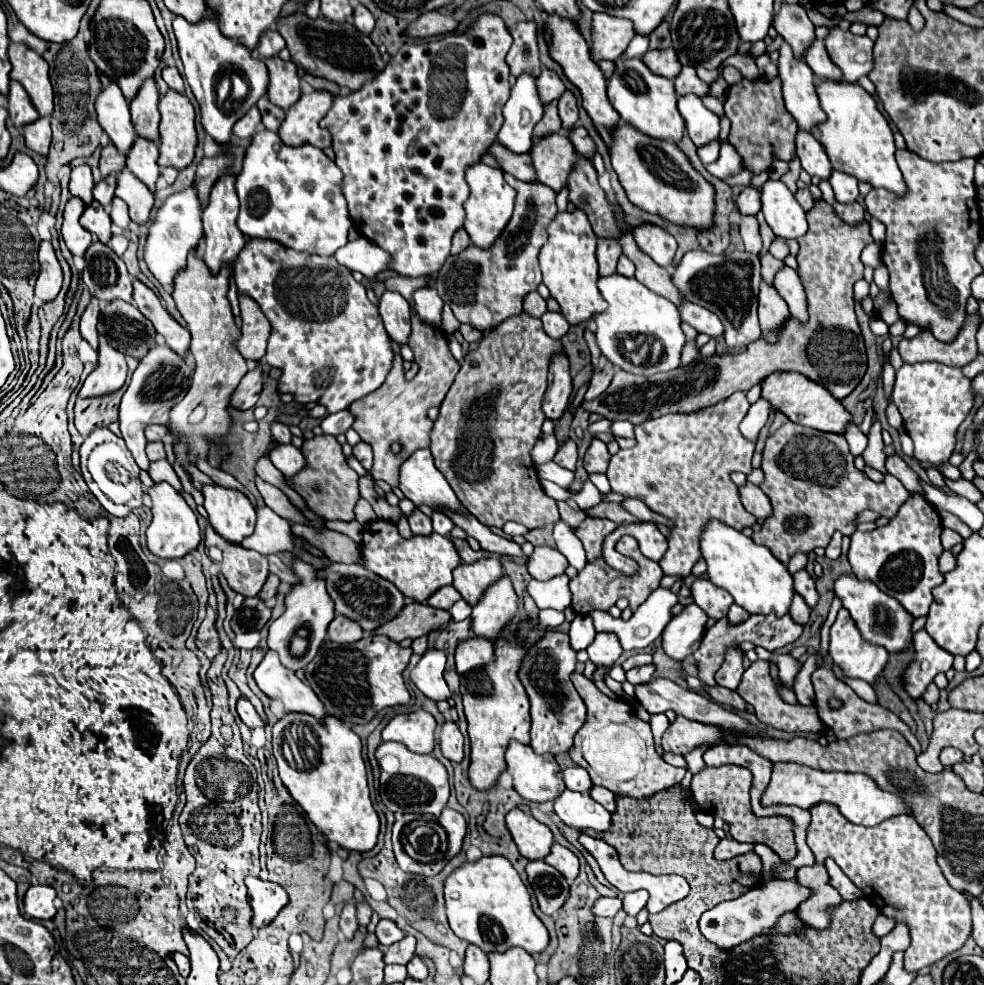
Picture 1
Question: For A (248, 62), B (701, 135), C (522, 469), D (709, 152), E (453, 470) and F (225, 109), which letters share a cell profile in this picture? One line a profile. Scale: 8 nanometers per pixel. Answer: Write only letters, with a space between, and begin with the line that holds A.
A F
B
C E
D

